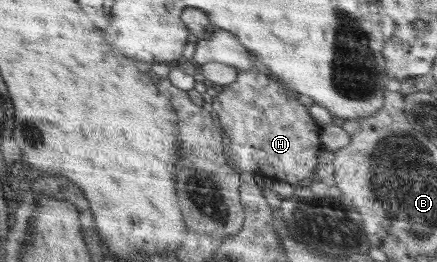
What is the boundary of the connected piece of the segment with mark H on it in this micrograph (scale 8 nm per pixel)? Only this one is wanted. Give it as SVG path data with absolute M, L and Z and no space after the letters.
M239 71L235 82L223 86L223 92L218 92L212 98L212 107L219 116L223 133L230 140L232 158L239 172L253 172L263 175L268 182L283 181L293 185L304 184L313 175L318 165L317 156L323 150L320 143L320 127L311 118L307 107L297 98L297 92L287 88L283 82L277 82L259 74L259 72Z

